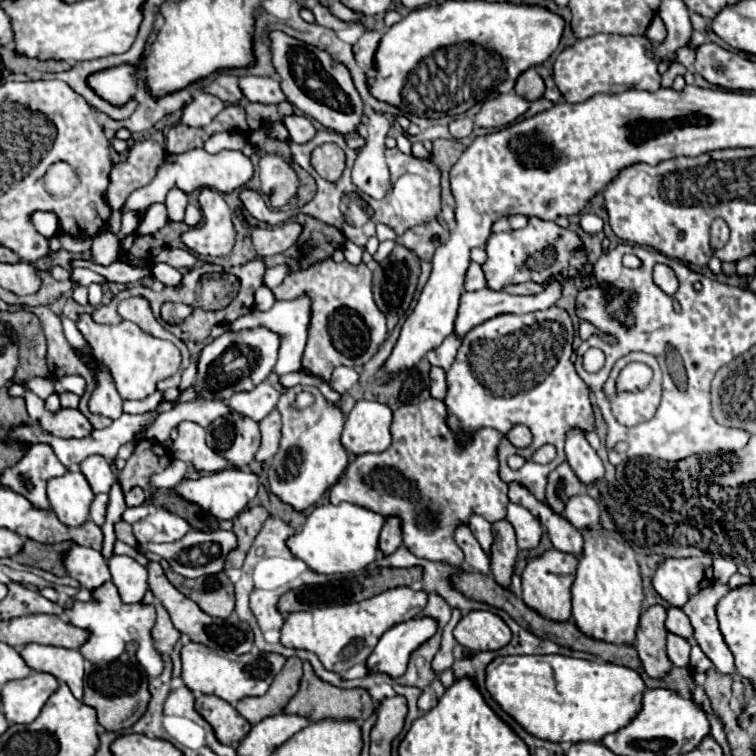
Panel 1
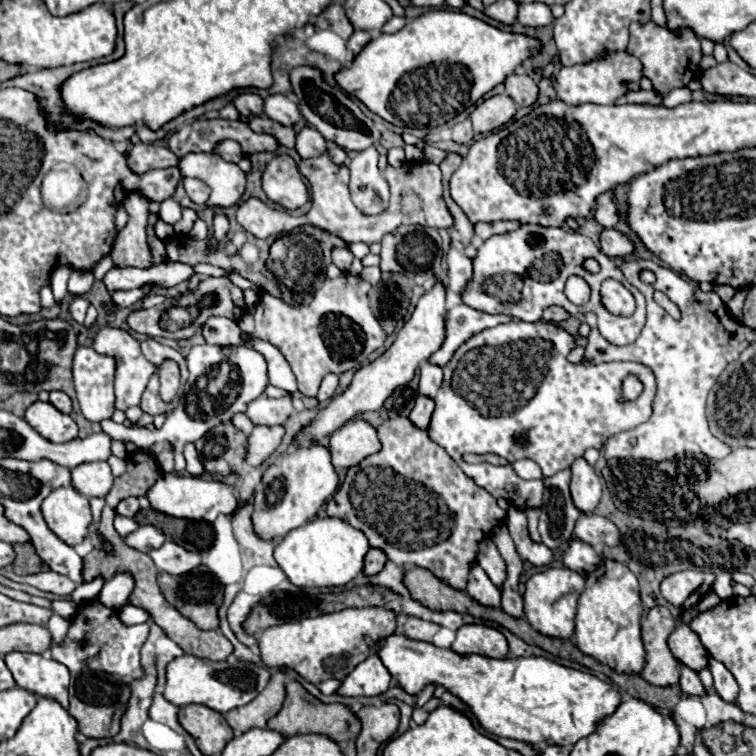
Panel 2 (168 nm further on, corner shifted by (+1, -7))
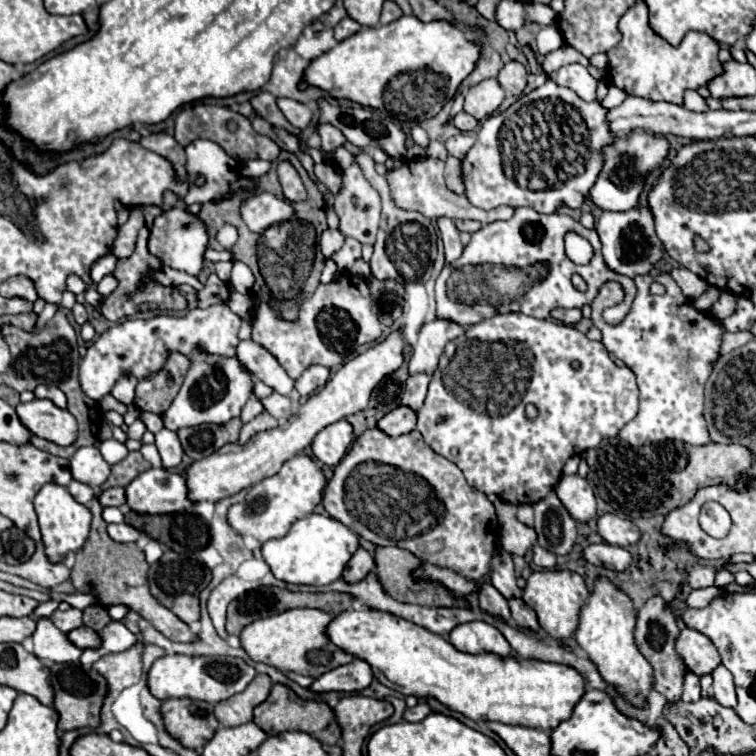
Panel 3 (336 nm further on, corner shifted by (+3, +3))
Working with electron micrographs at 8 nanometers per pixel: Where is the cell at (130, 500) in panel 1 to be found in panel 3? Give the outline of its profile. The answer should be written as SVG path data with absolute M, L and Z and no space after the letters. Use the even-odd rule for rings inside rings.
M124 488L104 490L100 496L100 502L102 502L102 506L118 506L120 508L126 504L126 490Z

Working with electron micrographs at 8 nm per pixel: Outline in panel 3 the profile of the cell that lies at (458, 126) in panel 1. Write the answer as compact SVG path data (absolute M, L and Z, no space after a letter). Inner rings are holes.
M460 112L460 114L456 114L456 118L454 118L454 126L456 126L458 130L462 130L462 132L472 132L472 130L478 126L478 120L472 118L472 116L466 114L466 112Z

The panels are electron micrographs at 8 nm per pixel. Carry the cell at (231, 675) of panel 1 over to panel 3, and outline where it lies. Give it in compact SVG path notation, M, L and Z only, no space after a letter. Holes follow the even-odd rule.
M168 654L158 658L148 672L148 688L160 698L192 698L218 704L228 700L234 694L240 694L256 676L254 666L246 664L242 658L232 656L186 656L186 654Z

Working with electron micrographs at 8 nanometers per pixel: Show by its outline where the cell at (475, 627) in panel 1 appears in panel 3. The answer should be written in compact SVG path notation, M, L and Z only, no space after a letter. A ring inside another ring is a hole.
M466 622L466 624L458 624L448 640L452 642L454 648L458 648L460 652L468 652L468 654L480 654L480 652L494 652L502 658L512 654L510 644L506 642L506 638L500 634L500 630L488 622Z

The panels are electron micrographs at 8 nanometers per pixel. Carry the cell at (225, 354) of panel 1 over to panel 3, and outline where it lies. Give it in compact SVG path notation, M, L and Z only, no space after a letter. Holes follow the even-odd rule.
M196 346L190 356L190 368L184 378L184 384L180 386L180 392L170 404L170 408L162 414L164 426L177 432L180 428L200 426L206 422L214 424L228 422L230 418L240 416L242 406L252 396L252 388L254 388L252 372L236 356L230 358L214 356Z

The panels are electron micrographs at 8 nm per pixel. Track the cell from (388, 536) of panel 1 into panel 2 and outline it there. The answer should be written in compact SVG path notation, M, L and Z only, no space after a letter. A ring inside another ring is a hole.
M372 548L372 550L368 552L368 556L364 558L364 576L372 576L372 574L380 572L380 570L384 568L386 560L388 560L388 558L386 558L386 554L384 554L382 550Z

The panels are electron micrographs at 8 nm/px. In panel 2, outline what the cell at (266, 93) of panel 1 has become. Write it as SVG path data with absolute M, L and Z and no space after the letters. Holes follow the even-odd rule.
M284 94L268 96L264 100L264 112L268 118L272 118L274 122L280 122L284 126L296 126L302 118L298 104Z

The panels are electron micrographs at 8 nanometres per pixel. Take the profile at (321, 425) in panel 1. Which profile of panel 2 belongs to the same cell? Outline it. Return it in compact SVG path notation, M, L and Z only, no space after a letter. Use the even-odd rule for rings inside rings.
M312 444L310 448L296 448L278 456L264 472L262 482L254 490L252 528L262 540L280 540L290 530L304 526L316 516L322 504L332 498L338 488L338 474L330 462L330 452L324 446Z

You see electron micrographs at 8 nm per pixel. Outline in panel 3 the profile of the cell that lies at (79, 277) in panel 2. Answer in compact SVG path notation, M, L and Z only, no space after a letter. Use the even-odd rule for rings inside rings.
M72 274L72 276L68 276L68 280L66 280L66 288L68 288L70 292L74 292L74 294L82 294L88 286L86 286L86 282L84 282L80 276Z

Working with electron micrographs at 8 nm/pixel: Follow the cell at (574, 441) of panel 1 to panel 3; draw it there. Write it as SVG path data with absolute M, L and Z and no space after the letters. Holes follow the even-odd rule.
M580 474L562 476L556 484L556 494L578 522L588 522L596 514L596 496L586 478Z

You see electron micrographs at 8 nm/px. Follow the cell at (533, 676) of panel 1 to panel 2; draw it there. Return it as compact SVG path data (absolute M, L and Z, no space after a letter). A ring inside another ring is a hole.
M398 634L378 640L376 654L404 692L416 696L424 686L440 684L470 708L486 732L532 746L576 744L576 740L592 734L596 722L612 714L622 702L612 684L598 680L590 672L566 668L540 656L504 660L460 656L430 642L408 640L408 636Z

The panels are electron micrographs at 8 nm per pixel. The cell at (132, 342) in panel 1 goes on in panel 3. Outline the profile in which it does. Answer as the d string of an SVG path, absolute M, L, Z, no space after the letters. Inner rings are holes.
M126 374L126 376L122 376L122 378L114 384L112 396L114 396L116 400L120 400L122 404L132 404L132 402L134 402L134 388L136 388L136 384L138 384L138 378L132 376L132 374Z

